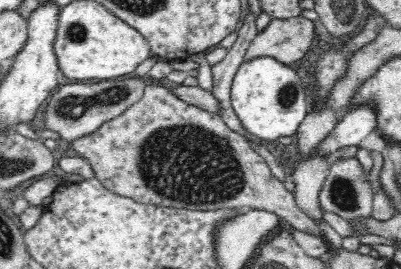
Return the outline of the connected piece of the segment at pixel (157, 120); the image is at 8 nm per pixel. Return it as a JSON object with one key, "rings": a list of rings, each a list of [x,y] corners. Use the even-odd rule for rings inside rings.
{"rings":[[[148,85],[138,103],[105,121],[96,131],[69,141],[76,153],[89,160],[95,177],[112,192],[137,201],[166,207],[189,210],[212,211],[218,208],[245,207],[262,209],[286,219],[295,230],[304,234],[322,237],[328,247],[324,231],[314,224],[294,203],[293,192],[286,190],[278,177],[272,174],[264,157],[252,149],[246,138],[232,131],[222,116],[204,111],[186,102],[173,89],[162,85]]]}

